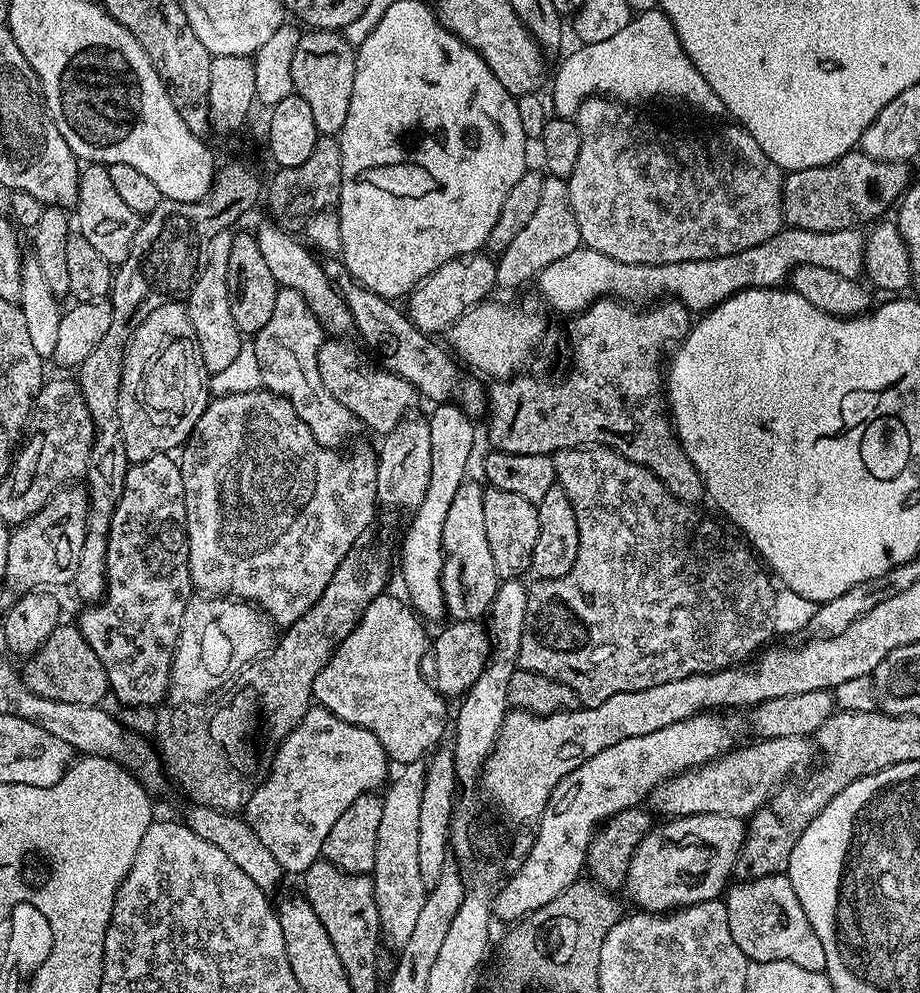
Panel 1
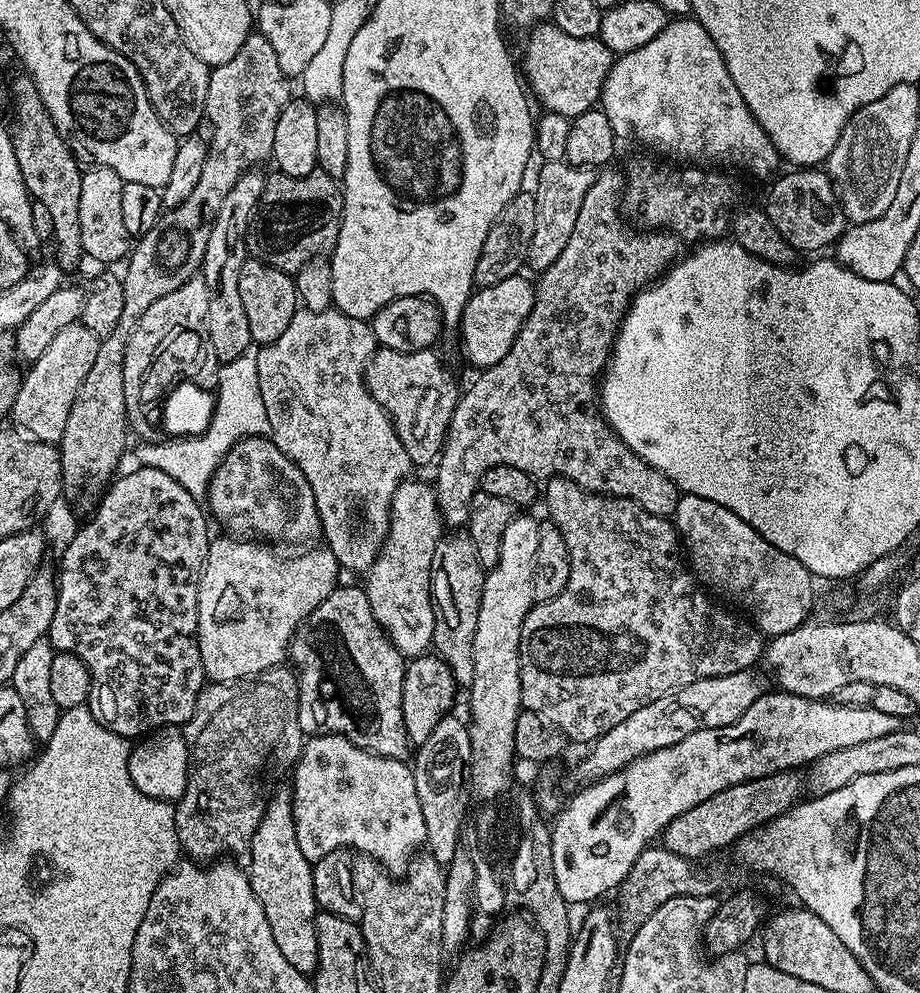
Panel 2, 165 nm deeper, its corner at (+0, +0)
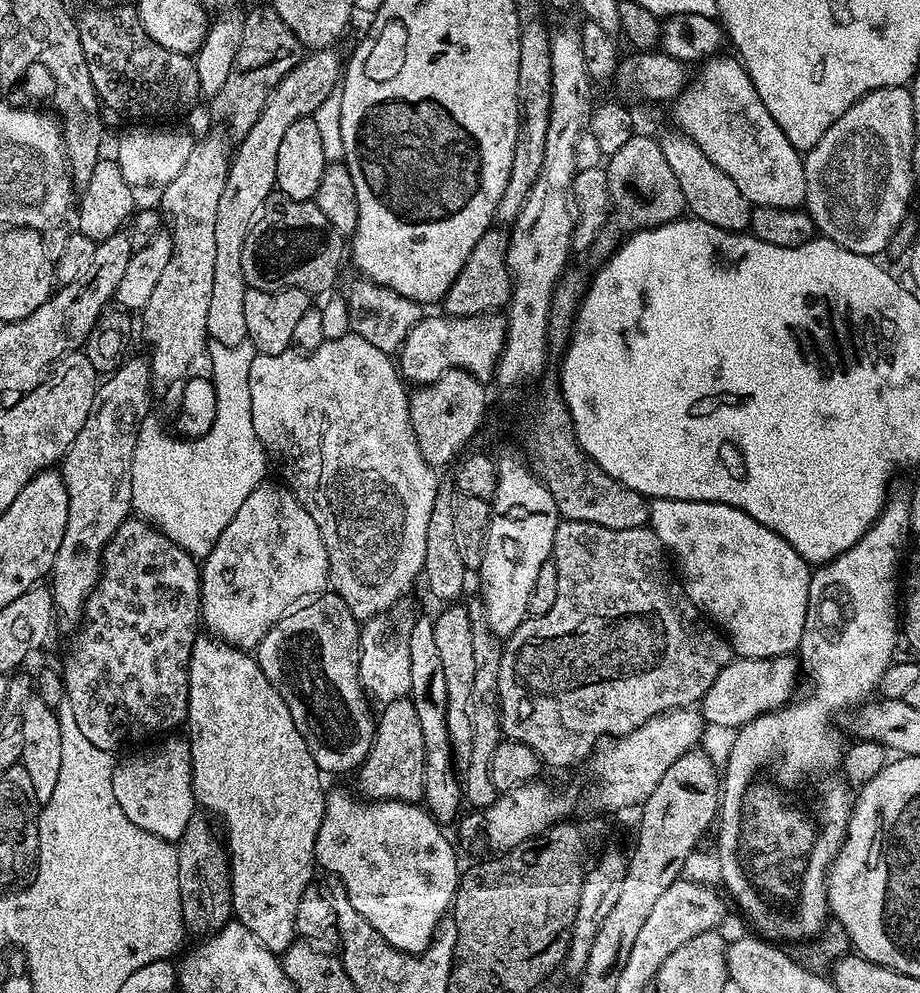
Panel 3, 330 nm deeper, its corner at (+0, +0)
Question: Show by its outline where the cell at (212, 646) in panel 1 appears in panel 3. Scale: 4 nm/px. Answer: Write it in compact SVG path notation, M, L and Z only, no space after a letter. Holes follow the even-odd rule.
M283 483L258 485L242 502L238 514L230 518L230 526L222 530L214 550L203 557L200 573L200 614L202 624L211 635L236 648L255 649L261 638L293 608L315 598L329 587L328 555L318 530L318 522L306 514L302 502Z

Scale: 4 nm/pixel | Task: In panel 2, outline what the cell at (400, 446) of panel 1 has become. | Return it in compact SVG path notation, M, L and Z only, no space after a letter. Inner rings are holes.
M405 480L391 498L388 537L369 568L364 589L370 608L391 642L407 659L425 655L433 640L436 612L432 604L432 566L444 523L431 483Z

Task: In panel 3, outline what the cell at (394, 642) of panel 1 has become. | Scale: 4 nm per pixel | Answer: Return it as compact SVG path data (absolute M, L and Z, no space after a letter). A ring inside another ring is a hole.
M325 590L283 616L254 649L262 674L284 696L286 710L290 710L298 734L302 734L314 762L324 774L359 769L376 737L377 717L368 709L370 700L359 680L361 625L338 593Z

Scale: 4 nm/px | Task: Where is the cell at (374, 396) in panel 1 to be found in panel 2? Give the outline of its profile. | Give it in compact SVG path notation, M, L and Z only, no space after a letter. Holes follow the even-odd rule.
M377 347L364 367L364 385L368 387L368 393L382 406L382 410L386 410L398 438L402 438L402 446L406 446L406 454L416 466L431 465L439 457L448 437L456 401L462 395L434 353L432 350L399 352Z

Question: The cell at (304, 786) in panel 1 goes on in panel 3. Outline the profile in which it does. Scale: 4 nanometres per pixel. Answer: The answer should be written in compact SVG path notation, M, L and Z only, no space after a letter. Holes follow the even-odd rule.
M336 788L333 792L331 789L325 795L324 817L322 818L322 826L318 826L318 838L316 839L317 865L321 869L325 868L326 871L333 872L336 875L333 877L343 884L348 892L350 906L354 906L358 910L358 914L362 914L362 918L366 918L366 922L370 922L370 926L374 926L374 930L378 930L378 934L386 943L397 948L399 952L409 954L425 952L431 946L432 937L436 935L436 930L439 928L441 920L449 915L452 901L456 898L456 886L460 883L461 878L458 868L456 872L456 852L452 849L451 842L444 837L445 829L437 824L435 818L419 803L406 800L373 800L365 802L363 799L353 796L344 788Z

